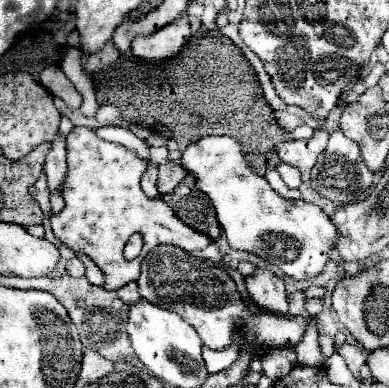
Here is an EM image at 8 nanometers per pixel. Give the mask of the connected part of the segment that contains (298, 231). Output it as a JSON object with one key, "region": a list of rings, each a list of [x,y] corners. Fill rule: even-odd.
{"region":[[[228,136],[202,138],[184,150],[180,164],[196,178],[196,188],[210,198],[232,250],[252,252],[268,264],[280,266],[284,274],[296,280],[322,272],[328,262],[328,250],[338,236],[336,226],[316,204],[278,196],[264,176],[250,170],[240,142]]]}

